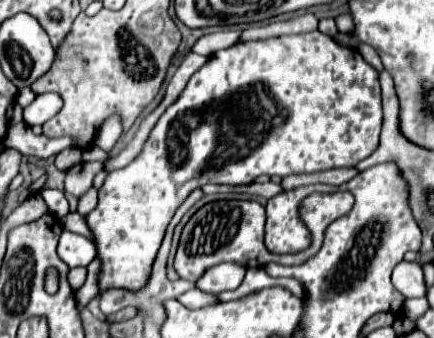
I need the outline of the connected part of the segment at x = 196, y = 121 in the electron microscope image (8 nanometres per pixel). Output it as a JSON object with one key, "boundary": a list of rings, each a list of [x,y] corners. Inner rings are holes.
{"boundary":[[[319,30],[299,36],[239,42],[215,52],[209,62],[191,76],[179,100],[159,118],[143,152],[125,168],[107,174],[99,190],[99,204],[87,214],[87,224],[103,262],[99,274],[101,292],[107,288],[139,290],[147,282],[165,228],[191,190],[207,182],[251,184],[261,174],[285,178],[291,174],[353,168],[379,146],[381,120],[381,88],[375,68],[369,66],[355,48],[341,46],[335,38]],[[261,84],[267,88],[273,108],[283,118],[279,126],[271,126],[267,132],[261,132],[261,112],[269,114],[267,106],[263,106],[265,100],[261,100]]]}

